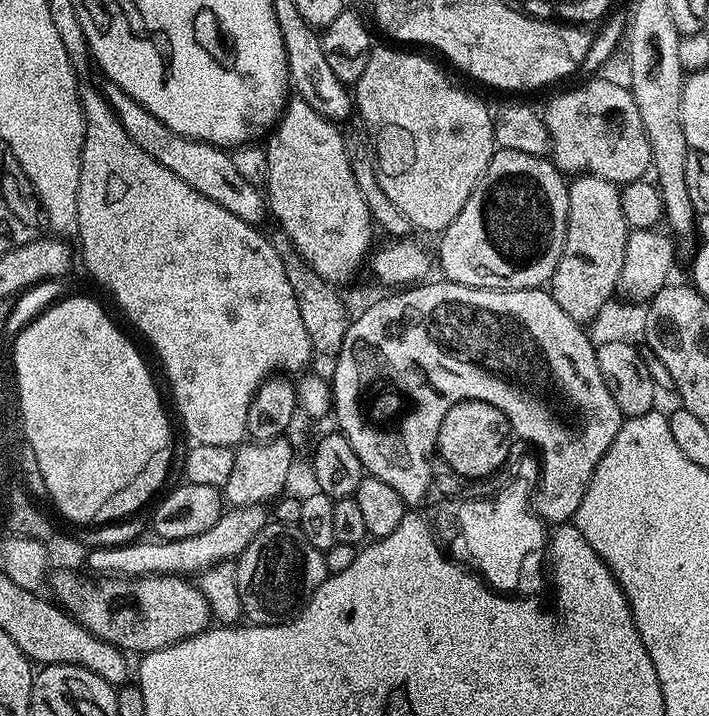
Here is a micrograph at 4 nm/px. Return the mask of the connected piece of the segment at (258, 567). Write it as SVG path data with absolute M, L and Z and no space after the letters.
M269 522L267 526L246 546L246 550L235 561L236 585L240 595L240 607L245 617L253 624L282 624L307 604L329 575L324 565L324 553L320 552L300 533L299 527L290 524Z

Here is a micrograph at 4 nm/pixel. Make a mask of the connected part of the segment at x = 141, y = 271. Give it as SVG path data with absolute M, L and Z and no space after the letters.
M84 84L80 89L80 105L84 111L84 141L82 142L82 174L78 178L78 241L80 240L80 248L78 244L78 252L84 255L84 264L88 267L88 272L101 284L104 288L109 288L112 291L112 296L116 299L116 304L122 311L128 315L128 320L152 343L154 351L160 355L160 360L164 363L164 372L168 375L168 384L172 387L172 400L176 403L176 412L180 415L180 420L184 423L184 428L188 431L189 441L197 444L209 444L210 446L226 446L232 448L239 445L246 436L246 414L250 414L250 402L254 398L254 394L258 390L258 386L262 386L262 382L268 379L277 371L279 364L293 364L296 368L304 368L314 359L314 351L309 334L302 324L301 311L298 308L296 295L293 287L290 286L290 281L286 278L285 267L282 266L282 260L278 258L278 253L271 244L267 235L260 233L261 229L254 224L242 222L242 218L238 218L238 214L230 214L230 210L226 210L223 206L218 206L218 202L214 202L210 198L206 198L202 194L198 194L198 190L194 190L194 186L189 186L187 182L182 182L182 178L178 178L178 174L173 174L171 170L166 170L166 166L162 166L162 162L154 162L154 158L150 158L150 154L146 154L146 150L142 150L138 146L134 146L134 142L126 134L126 130L122 130L122 122L118 122L118 118L113 114L112 107L108 105L108 100L104 97L103 91L99 87L95 88L92 84Z

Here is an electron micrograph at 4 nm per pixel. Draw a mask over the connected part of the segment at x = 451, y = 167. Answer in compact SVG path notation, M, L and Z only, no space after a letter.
M372 48L370 62L366 62L366 70L362 70L362 78L354 86L354 108L372 137L376 177L386 198L406 214L413 229L440 234L458 218L462 206L466 206L466 198L470 198L486 166L490 166L490 158L498 150L492 129L494 116L478 97L448 84L434 61L415 56L412 53L415 51L406 51L410 52Z

